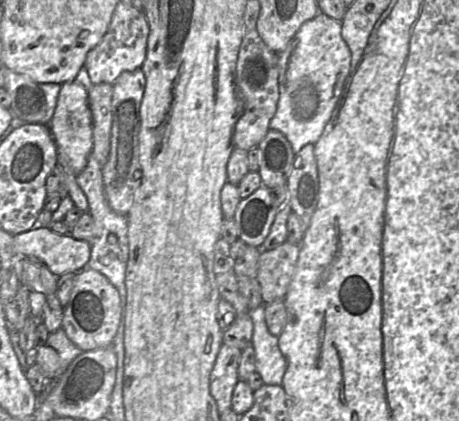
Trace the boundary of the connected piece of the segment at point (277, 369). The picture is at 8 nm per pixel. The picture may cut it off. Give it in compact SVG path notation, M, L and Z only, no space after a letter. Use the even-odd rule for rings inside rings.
M265 304L249 311L249 316L253 321L252 346L256 356L256 372L261 375L264 384L282 385L287 371L287 360L279 347L279 337L273 336L266 325L265 321Z

